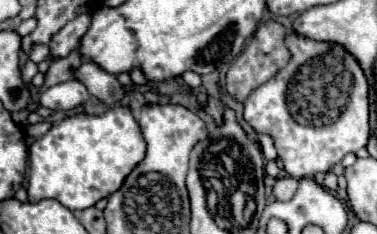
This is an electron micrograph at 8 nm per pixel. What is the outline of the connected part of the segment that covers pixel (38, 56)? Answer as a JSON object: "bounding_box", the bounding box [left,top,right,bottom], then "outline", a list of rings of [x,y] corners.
{"bounding_box":[29,44,53,62],"outline":[[[37,44],[37,48],[33,48],[33,52],[29,54],[29,58],[33,60],[33,62],[43,62],[43,60],[51,60],[53,62],[53,58],[51,58],[51,52],[49,52],[49,46],[43,46],[43,44]]]}

